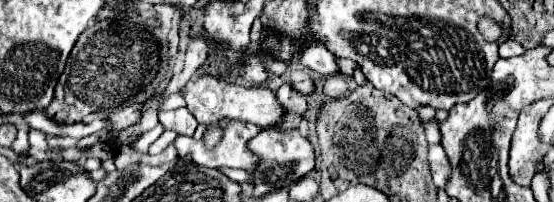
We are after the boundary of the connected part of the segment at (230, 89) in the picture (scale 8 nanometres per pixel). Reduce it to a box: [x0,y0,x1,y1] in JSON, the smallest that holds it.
[180,75,282,147]

